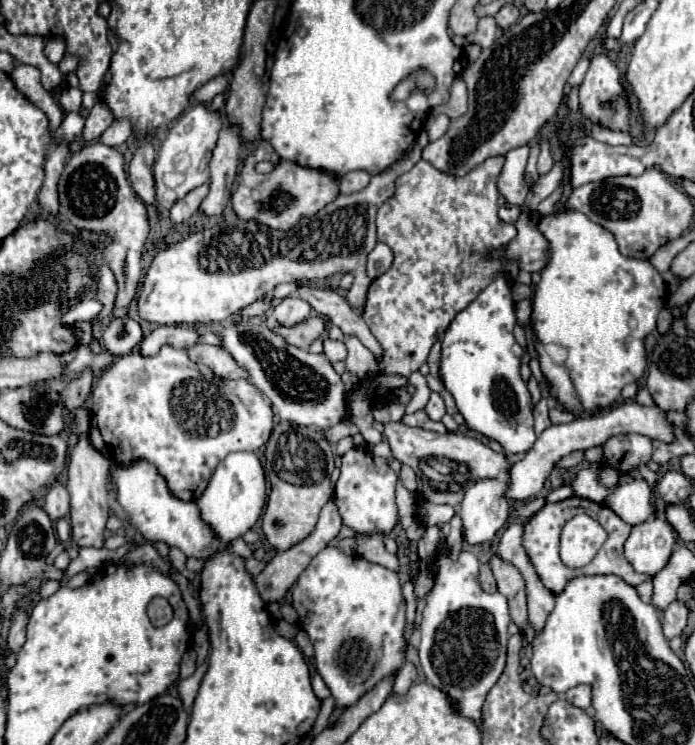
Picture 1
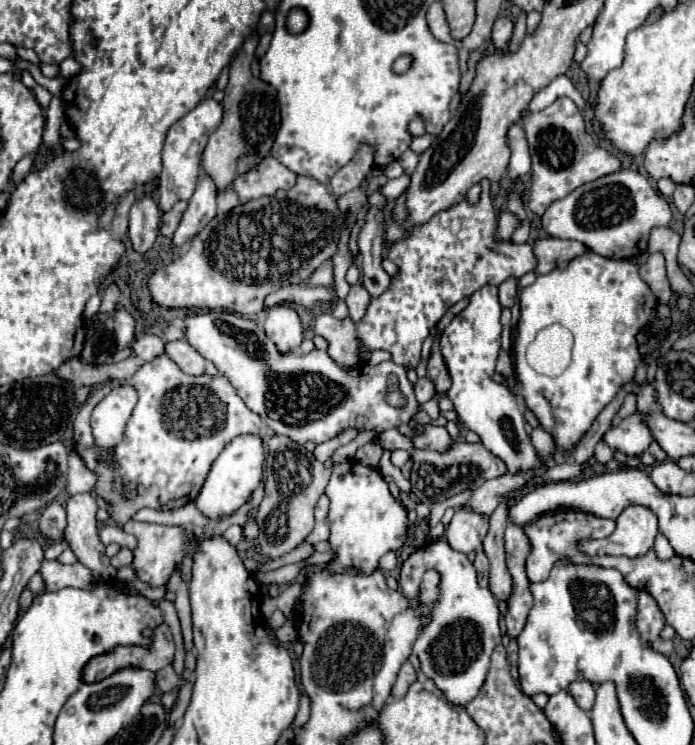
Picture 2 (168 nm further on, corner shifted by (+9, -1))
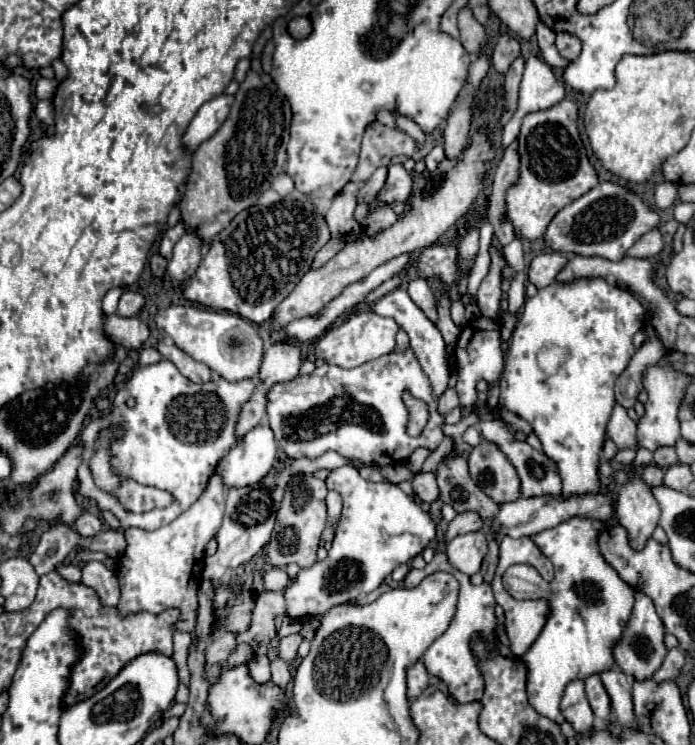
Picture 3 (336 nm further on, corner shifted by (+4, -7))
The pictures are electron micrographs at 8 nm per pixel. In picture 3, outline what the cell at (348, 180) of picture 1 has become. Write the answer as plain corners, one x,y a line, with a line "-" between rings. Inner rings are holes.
373,123
363,135
359,163
351,175
351,181
367,181
375,169
387,165
395,155
413,157
415,161
423,159
437,143
441,143
441,129
427,137
423,149
417,149
415,141
401,129
389,129
381,123

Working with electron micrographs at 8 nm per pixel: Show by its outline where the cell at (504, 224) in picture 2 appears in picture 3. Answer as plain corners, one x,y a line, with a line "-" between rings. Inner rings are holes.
495,245
489,247
489,255
491,255
491,267
489,267
487,277
481,281
479,291
477,291
477,303
479,303
479,309
485,317
499,319
499,315
501,315
501,311
499,311
501,269
505,267
505,257

